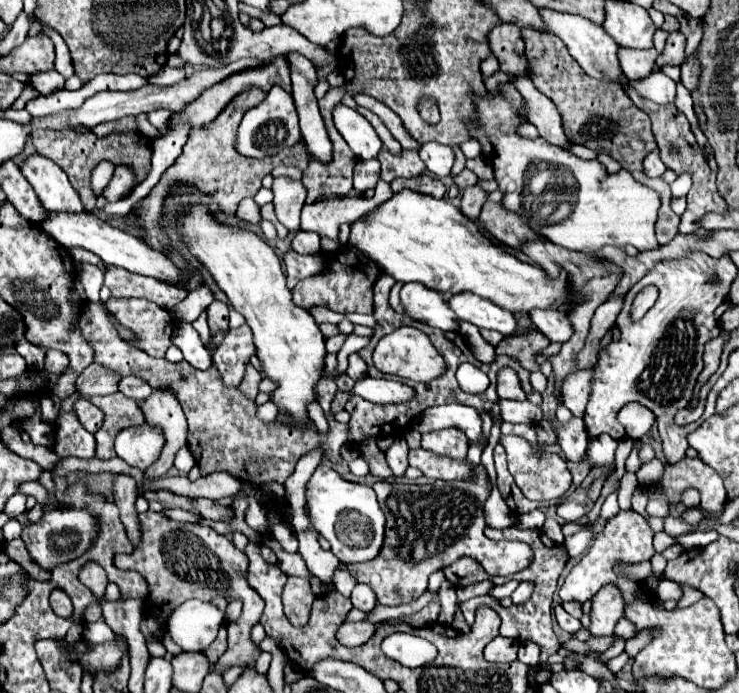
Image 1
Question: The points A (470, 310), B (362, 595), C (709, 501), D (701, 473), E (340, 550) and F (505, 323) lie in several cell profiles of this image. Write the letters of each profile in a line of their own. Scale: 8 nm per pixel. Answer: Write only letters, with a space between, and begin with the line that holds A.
A F
B
C D
E

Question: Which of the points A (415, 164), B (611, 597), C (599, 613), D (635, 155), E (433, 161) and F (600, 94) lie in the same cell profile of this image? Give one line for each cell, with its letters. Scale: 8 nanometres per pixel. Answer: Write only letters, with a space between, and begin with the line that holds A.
A
B C
D F
E

